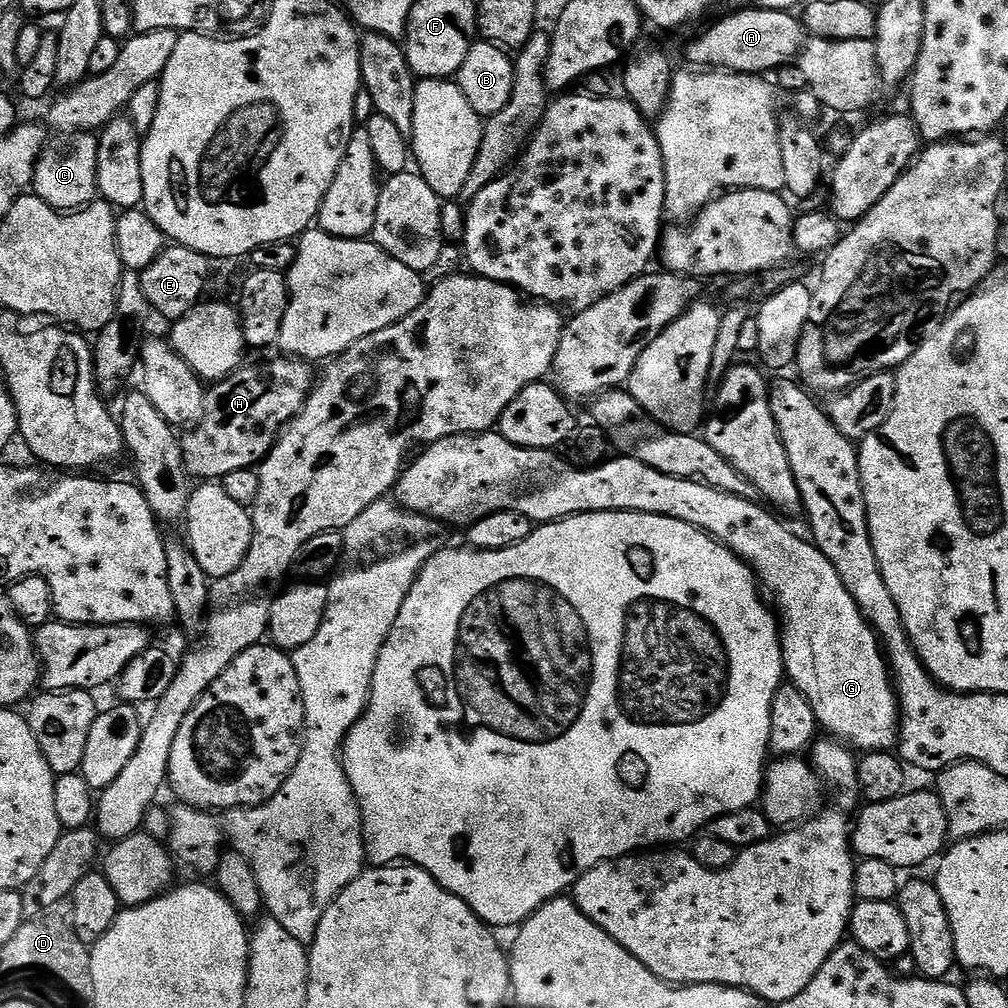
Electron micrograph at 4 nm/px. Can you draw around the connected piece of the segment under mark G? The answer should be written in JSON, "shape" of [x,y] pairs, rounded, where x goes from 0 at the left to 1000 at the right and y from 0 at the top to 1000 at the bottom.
{"shape":[[[492,427],[436,437],[424,441],[418,447],[421,449],[398,468],[391,485],[392,499],[426,517],[438,516],[440,520],[457,522],[469,520],[491,508],[513,508],[533,521],[582,508],[644,508],[673,514],[673,518],[681,518],[706,532],[713,540],[719,540],[745,563],[757,586],[770,594],[778,666],[784,678],[797,688],[800,696],[804,696],[811,719],[816,725],[818,722],[824,733],[853,748],[877,748],[890,741],[893,700],[873,633],[851,605],[847,593],[843,593],[843,585],[835,581],[835,573],[831,573],[831,565],[823,562],[823,554],[819,554],[805,535],[789,532],[778,521],[781,519],[777,515],[753,504],[756,503],[753,499],[750,501],[741,493],[708,486],[696,482],[696,478],[661,472],[624,452],[612,451],[590,464],[570,464],[559,451],[552,449],[551,452],[542,444],[510,442]]]}

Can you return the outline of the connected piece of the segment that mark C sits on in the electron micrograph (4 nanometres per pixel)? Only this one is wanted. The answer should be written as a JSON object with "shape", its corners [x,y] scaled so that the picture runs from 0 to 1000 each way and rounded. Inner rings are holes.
{"shape":[[[90,130],[69,131],[47,144],[36,158],[34,193],[58,210],[74,210],[96,197],[97,138]]]}

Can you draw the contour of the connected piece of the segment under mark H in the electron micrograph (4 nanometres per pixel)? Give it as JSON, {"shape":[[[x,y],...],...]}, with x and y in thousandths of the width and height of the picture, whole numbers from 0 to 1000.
{"shape":[[[286,359],[290,361],[262,361],[258,366],[246,365],[247,363],[239,364],[237,367],[225,373],[222,377],[215,377],[209,382],[202,390],[202,410],[199,411],[196,420],[184,433],[181,433],[179,437],[179,446],[183,450],[183,462],[184,465],[191,473],[199,472],[197,475],[202,478],[214,478],[217,477],[224,470],[232,470],[232,466],[244,466],[251,462],[257,461],[258,457],[266,451],[266,447],[274,441],[275,437],[278,435],[280,426],[287,421],[287,419],[294,414],[294,412],[300,407],[300,403],[306,398],[306,392],[310,389],[310,382],[312,380],[312,369],[310,369],[305,360],[302,359]]]}

